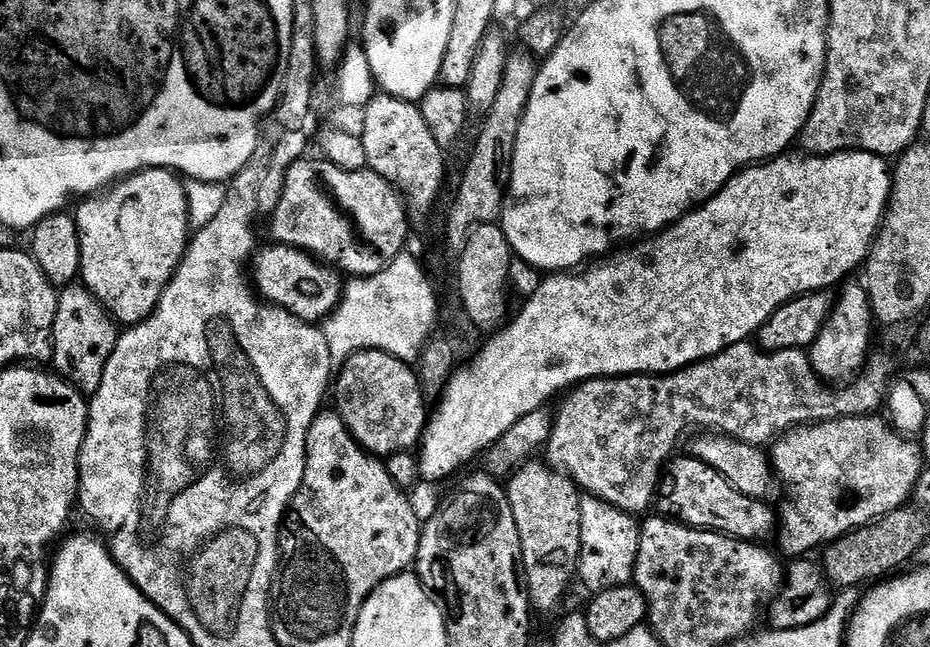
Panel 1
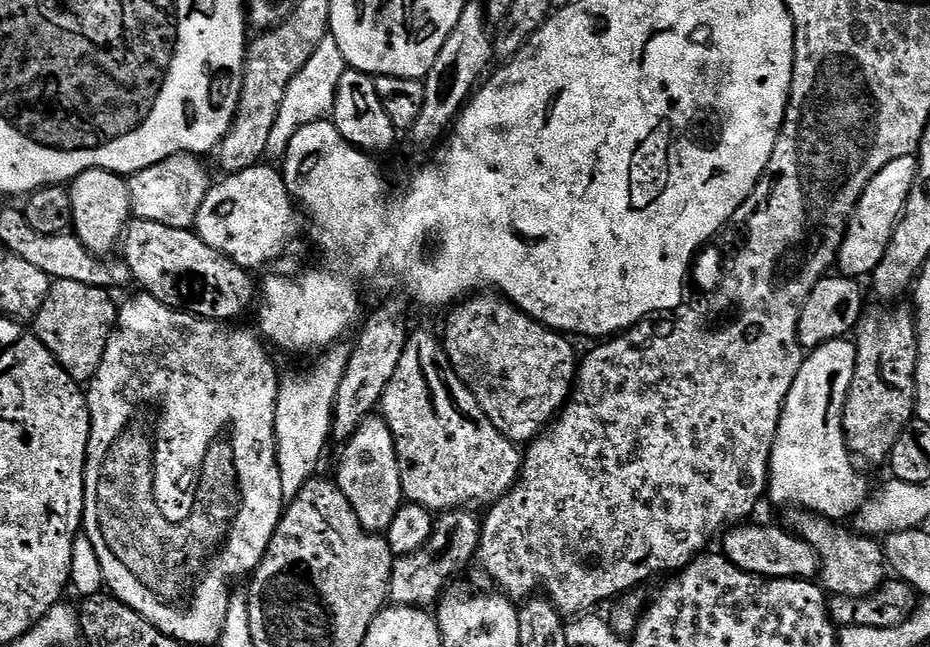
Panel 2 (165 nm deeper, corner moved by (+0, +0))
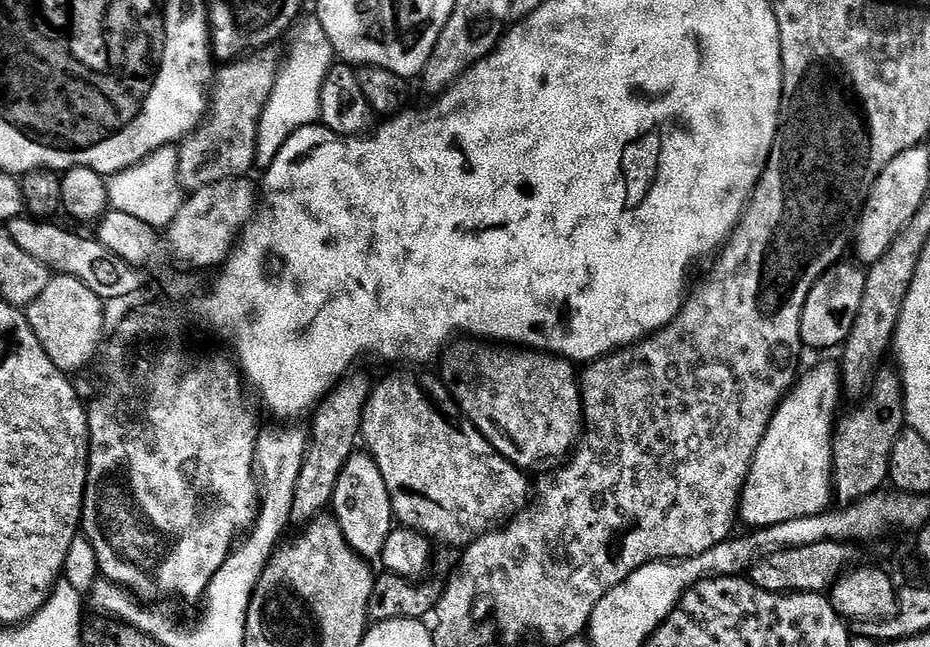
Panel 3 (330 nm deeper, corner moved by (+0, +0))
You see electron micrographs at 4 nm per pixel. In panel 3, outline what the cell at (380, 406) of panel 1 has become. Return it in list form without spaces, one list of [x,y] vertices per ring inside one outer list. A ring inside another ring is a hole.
[[[355,452],[339,474],[334,499],[332,501],[332,510],[335,519],[339,522],[344,540],[347,541],[348,545],[352,548],[348,556],[352,556],[357,552],[366,558],[373,558],[372,556],[374,556],[374,558],[379,557],[387,538],[394,529],[395,519],[391,502],[391,492],[383,467],[381,470],[379,464],[372,457],[362,454],[362,452]]]

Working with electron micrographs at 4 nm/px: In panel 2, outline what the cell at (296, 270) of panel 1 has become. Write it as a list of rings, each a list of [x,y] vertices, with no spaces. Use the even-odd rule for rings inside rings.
[[[135,217],[129,221],[122,238],[122,258],[126,262],[133,281],[143,287],[147,295],[158,298],[163,305],[189,312],[204,320],[216,320],[220,323],[235,321],[242,315],[254,298],[254,282],[251,273],[238,267],[233,260],[220,251],[202,242],[200,236],[191,229],[170,227],[158,222]]]

